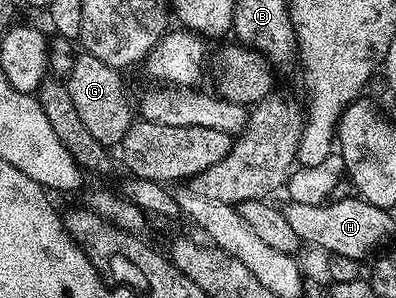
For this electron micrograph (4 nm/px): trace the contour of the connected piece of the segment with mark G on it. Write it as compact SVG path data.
M85 51L79 52L72 63L72 71L64 79L64 84L68 87L68 95L72 95L72 104L76 106L76 111L80 114L80 123L88 127L92 134L92 139L96 139L100 144L107 147L117 146L128 131L128 127L136 120L135 110L130 110L130 101L126 98L126 93L122 87L123 75L117 68L109 66L108 63L101 62L100 59Z

